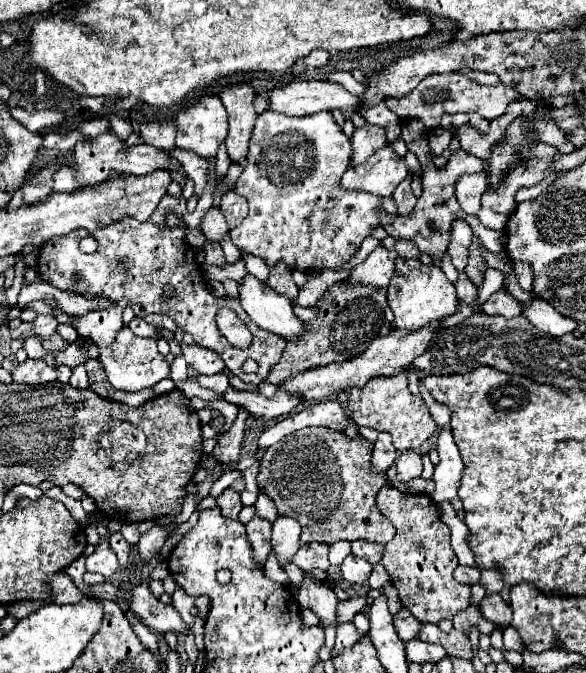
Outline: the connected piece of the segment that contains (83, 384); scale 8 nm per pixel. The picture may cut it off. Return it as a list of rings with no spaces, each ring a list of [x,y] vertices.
[[[82,364],[82,366],[76,366],[76,368],[72,370],[70,384],[72,384],[72,386],[76,386],[76,388],[88,388],[88,374],[86,374],[84,364]]]

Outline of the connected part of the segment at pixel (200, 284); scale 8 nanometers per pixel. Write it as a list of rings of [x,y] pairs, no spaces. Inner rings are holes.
[[[164,196],[160,204],[156,206],[156,212],[148,218],[148,222],[136,222],[134,218],[124,218],[124,222],[116,222],[116,226],[104,226],[104,230],[94,230],[92,236],[98,240],[98,250],[94,254],[82,254],[78,248],[78,242],[88,236],[88,230],[72,230],[72,234],[66,236],[56,236],[50,238],[38,252],[38,274],[42,280],[48,284],[60,288],[60,290],[70,290],[82,296],[106,296],[116,302],[116,308],[100,314],[86,314],[76,318],[72,324],[78,330],[78,336],[90,338],[96,342],[100,348],[108,346],[116,334],[120,332],[120,310],[128,302],[140,304],[146,312],[158,312],[170,316],[178,328],[184,332],[192,334],[198,346],[214,350],[218,356],[224,358],[226,368],[236,374],[242,382],[246,384],[260,384],[268,372],[274,368],[274,364],[280,360],[284,352],[284,338],[278,338],[272,332],[262,330],[256,326],[240,302],[236,298],[216,298],[212,294],[210,282],[206,280],[200,262],[196,260],[194,248],[186,240],[186,224],[180,224],[176,228],[166,228],[164,226],[164,216],[168,210],[174,210],[176,214],[180,212],[180,200],[174,196]],[[172,286],[174,294],[166,296],[164,288]],[[222,308],[230,308],[238,314],[238,318],[248,326],[252,332],[252,342],[246,348],[236,348],[232,346],[218,330],[216,326],[216,314]],[[226,352],[232,352],[226,356]],[[254,358],[258,362],[258,372],[256,374],[244,374],[242,364],[244,360]]]

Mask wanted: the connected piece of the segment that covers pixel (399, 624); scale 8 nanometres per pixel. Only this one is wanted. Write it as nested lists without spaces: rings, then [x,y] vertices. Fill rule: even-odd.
[[[400,610],[396,616],[394,616],[394,628],[398,632],[398,636],[406,642],[408,638],[416,638],[418,630],[420,630],[420,622],[408,612],[408,610]]]

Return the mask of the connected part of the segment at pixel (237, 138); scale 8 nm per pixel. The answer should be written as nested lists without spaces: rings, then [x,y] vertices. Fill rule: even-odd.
[[[248,84],[230,86],[220,94],[220,98],[228,112],[228,122],[230,122],[230,132],[224,142],[228,148],[228,158],[230,162],[240,164],[248,156],[248,142],[256,120],[254,90]]]

